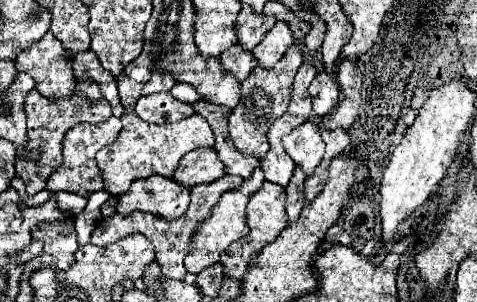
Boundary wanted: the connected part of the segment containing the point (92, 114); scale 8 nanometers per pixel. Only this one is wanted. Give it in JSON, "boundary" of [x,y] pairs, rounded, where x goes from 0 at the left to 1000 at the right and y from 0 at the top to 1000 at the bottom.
{"boundary":[[[63,298],[63,311],[55,318],[55,391],[59,391],[59,470],[55,470],[55,503],[80,503],[84,523],[80,530],[59,530],[55,517],[34,517],[34,576],[55,603],[55,642],[71,649],[84,629],[96,623],[96,596],[101,583],[130,543],[130,464],[134,444],[168,411],[168,404],[189,404],[189,411],[205,411],[218,404],[235,384],[235,358],[222,331],[189,331],[180,318],[147,318],[134,331],[96,331],[92,318],[80,311],[80,298]]]}

